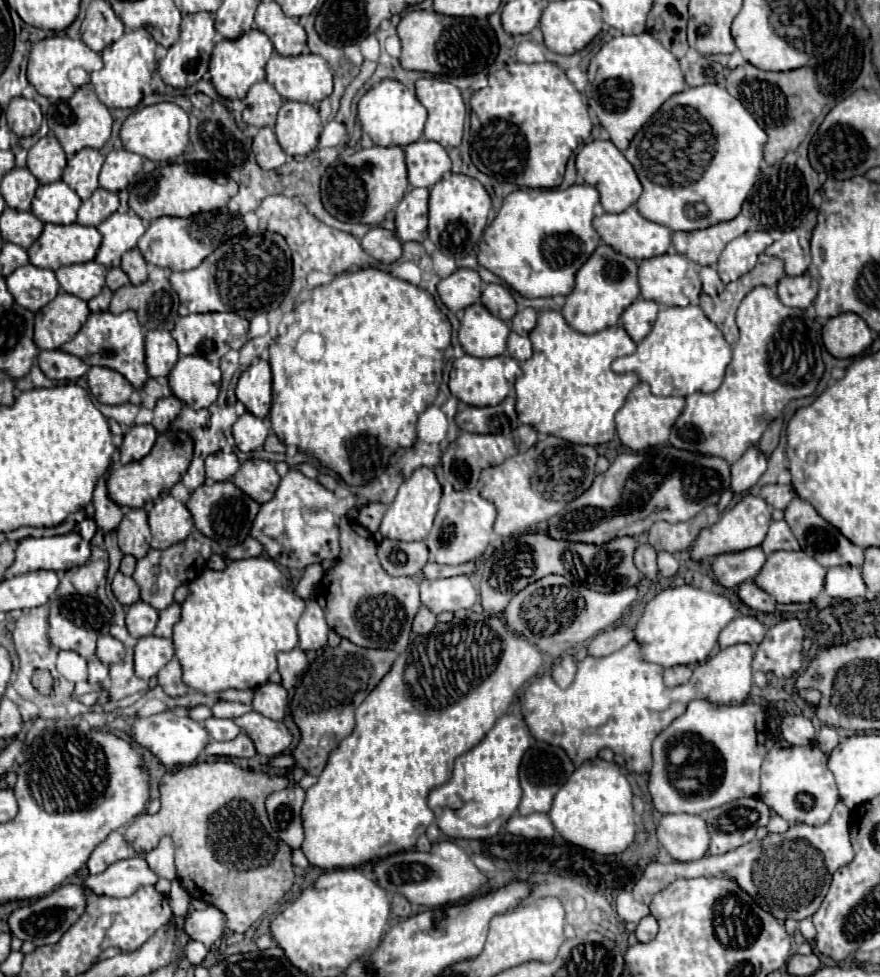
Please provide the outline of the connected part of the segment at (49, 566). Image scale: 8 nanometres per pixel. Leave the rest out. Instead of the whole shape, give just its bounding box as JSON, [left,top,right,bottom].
[5,532,83,578]

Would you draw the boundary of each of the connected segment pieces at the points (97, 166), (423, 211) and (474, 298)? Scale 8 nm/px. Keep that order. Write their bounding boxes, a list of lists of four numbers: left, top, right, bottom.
[[61,148,105,200],[395,190,429,242],[437,268,483,312]]

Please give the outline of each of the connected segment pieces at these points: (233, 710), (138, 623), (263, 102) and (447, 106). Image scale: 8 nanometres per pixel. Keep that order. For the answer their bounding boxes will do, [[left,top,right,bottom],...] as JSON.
[[213,700,251,718],[127,602,157,638],[243,82,283,128],[415,77,465,148]]

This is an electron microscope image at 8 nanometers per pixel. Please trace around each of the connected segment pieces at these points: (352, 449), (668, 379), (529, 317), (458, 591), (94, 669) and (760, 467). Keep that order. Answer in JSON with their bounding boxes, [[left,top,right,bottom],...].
[[269,268,451,486],[611,306,731,396],[511,308,537,334],[419,576,477,614],[89,658,109,686],[731,446,767,494]]

